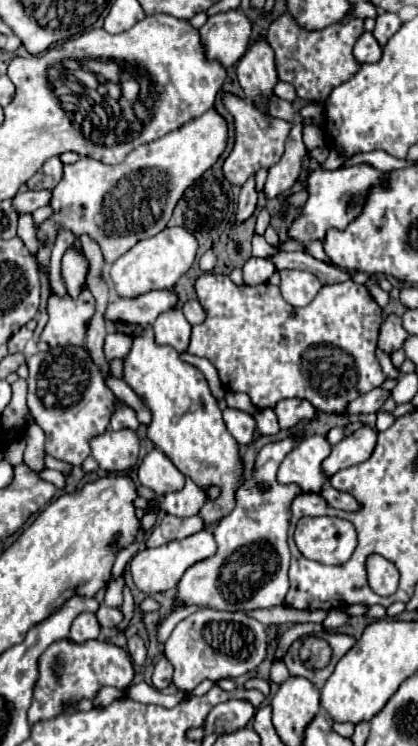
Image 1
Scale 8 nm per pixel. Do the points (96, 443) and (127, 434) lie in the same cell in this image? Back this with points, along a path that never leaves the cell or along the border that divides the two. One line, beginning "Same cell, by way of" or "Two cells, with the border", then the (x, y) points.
Same cell, by way of (109, 444)

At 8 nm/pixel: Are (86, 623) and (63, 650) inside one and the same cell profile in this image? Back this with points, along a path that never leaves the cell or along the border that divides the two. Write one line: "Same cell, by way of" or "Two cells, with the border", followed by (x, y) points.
Two cells, with the border (68, 638), (70, 641), (74, 641), (74, 643), (79, 644), (87, 643), (88, 641), (97, 639)

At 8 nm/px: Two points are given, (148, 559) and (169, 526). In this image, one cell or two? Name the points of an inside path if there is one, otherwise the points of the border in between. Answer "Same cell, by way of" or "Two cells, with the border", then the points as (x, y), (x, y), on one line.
Two cells, with the border (148, 547), (161, 547), (171, 542), (171, 540), (185, 539), (205, 528)

